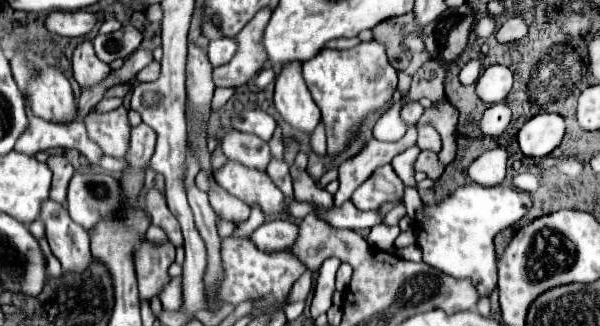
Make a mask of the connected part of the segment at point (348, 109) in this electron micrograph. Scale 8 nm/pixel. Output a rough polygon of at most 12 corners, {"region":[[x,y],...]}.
{"region":[[376,40],[304,62],[324,114],[342,153],[398,82]]}

